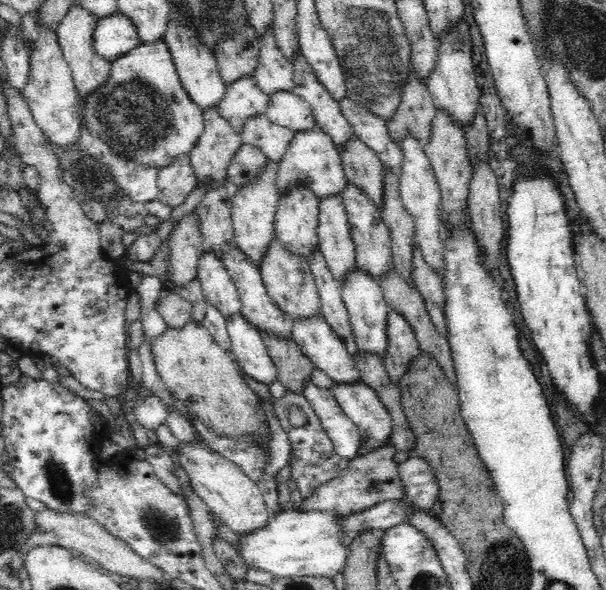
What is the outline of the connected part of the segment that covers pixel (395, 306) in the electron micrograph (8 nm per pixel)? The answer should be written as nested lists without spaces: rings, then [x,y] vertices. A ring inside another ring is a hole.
[[[395,266],[394,270],[390,274],[382,277],[379,284],[385,301],[389,304],[390,309],[403,316],[403,318],[406,319],[411,325],[413,332],[416,334],[420,350],[427,353],[429,356],[432,356],[439,363],[439,367],[441,367],[443,373],[447,376],[447,379],[449,379],[451,384],[453,384],[453,387],[457,389],[456,371],[453,364],[453,357],[451,356],[451,347],[449,346],[447,338],[439,334],[439,331],[434,325],[429,312],[426,310],[423,297],[421,297],[421,294],[415,287],[415,284],[409,285],[409,283],[405,282],[405,279],[397,273],[397,268],[395,268]]]

